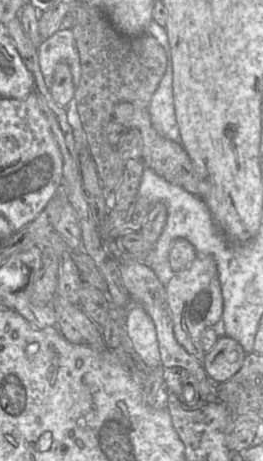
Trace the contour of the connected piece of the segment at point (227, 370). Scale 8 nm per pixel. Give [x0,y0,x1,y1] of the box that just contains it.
[201,334,247,384]

